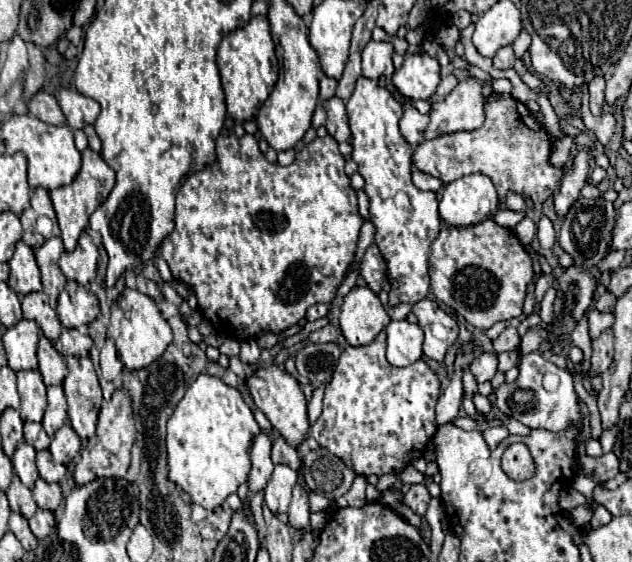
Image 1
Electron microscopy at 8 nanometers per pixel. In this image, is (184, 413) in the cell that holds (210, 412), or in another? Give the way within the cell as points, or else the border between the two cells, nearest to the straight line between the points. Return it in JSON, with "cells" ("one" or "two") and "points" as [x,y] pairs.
{"cells":"one","points":[[196,419]]}

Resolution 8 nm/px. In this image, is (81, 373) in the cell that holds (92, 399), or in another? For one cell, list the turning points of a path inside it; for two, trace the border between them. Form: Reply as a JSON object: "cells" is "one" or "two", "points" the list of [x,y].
{"cells":"one","points":[[89,395]]}

